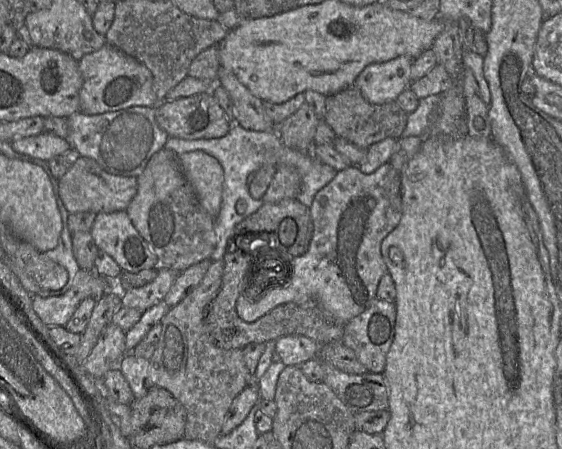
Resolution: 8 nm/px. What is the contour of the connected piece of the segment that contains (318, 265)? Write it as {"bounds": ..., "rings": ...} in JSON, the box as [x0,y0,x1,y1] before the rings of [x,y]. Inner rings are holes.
{"bounds":[236,163,402,326],"rings":[[[386,163],[386,164],[383,164],[381,165],[377,170],[375,170],[373,173],[371,174],[364,174],[362,173],[359,168],[357,166],[350,166],[342,171],[339,171],[337,172],[335,178],[329,183],[327,184],[325,187],[323,187],[314,197],[313,199],[313,202],[312,202],[312,205],[310,207],[310,214],[311,214],[311,218],[312,218],[312,223],[313,223],[313,235],[312,235],[312,239],[311,239],[311,242],[310,242],[310,245],[309,245],[309,249],[307,250],[307,252],[305,254],[303,254],[302,256],[300,257],[292,257],[292,256],[284,256],[282,255],[278,250],[275,250],[275,249],[269,249],[269,250],[264,250],[262,251],[262,248],[260,248],[256,253],[255,253],[255,261],[254,261],[254,272],[256,273],[256,279],[257,279],[257,275],[259,273],[259,269],[260,269],[260,272],[263,272],[263,269],[264,269],[264,277],[266,277],[266,281],[264,282],[264,287],[259,287],[257,289],[255,289],[254,287],[254,290],[253,292],[250,294],[249,293],[249,281],[246,281],[246,276],[245,276],[245,282],[244,282],[244,287],[243,287],[243,290],[241,291],[240,295],[238,296],[238,299],[236,301],[236,312],[238,314],[238,316],[244,320],[245,322],[254,322],[256,321],[257,319],[261,318],[262,316],[264,316],[265,314],[267,314],[269,311],[271,311],[273,308],[275,308],[276,306],[278,305],[282,305],[282,304],[285,304],[285,303],[290,303],[290,302],[293,302],[293,303],[296,303],[296,304],[303,304],[304,302],[308,301],[308,300],[314,300],[317,305],[321,308],[321,310],[323,311],[323,313],[331,320],[333,321],[334,323],[336,324],[339,324],[339,325],[342,325],[344,326],[345,323],[347,323],[349,320],[351,320],[352,318],[358,316],[359,314],[361,314],[363,311],[365,311],[372,303],[372,301],[374,299],[378,299],[376,297],[376,292],[377,292],[377,287],[378,287],[378,284],[379,284],[379,281],[380,279],[388,273],[388,270],[387,270],[387,266],[381,256],[381,242],[382,240],[391,232],[393,231],[397,225],[399,224],[400,222],[400,219],[402,217],[402,198],[401,198],[401,177],[400,177],[400,172],[395,170],[389,163]],[[283,268],[288,271],[288,274],[290,275],[290,280],[288,282],[284,281],[281,277],[281,273],[280,271],[283,271]]]}

